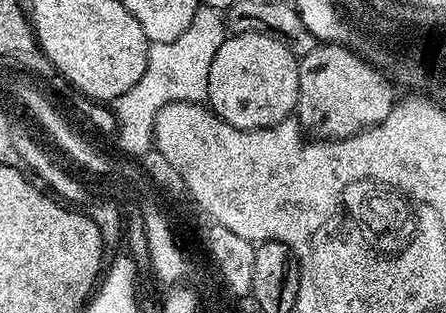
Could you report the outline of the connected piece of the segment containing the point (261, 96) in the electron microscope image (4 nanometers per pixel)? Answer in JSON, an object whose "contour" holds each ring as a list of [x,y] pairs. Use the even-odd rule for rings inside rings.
{"contour":[[[259,28],[247,30],[244,34],[233,33],[225,37],[224,43],[214,52],[214,64],[210,64],[207,105],[219,118],[234,128],[261,130],[283,122],[296,109],[300,95],[300,64],[288,43],[275,34]]]}

